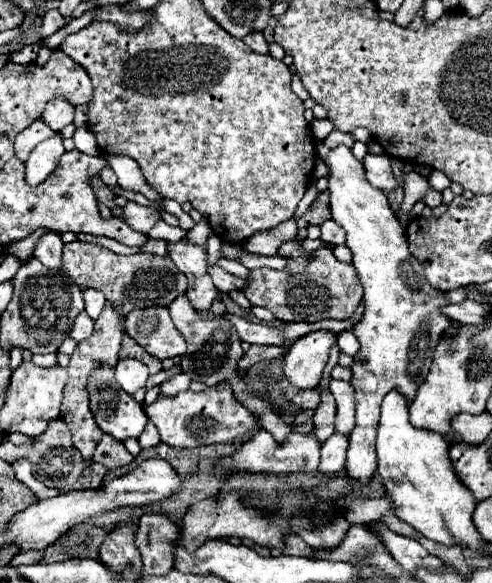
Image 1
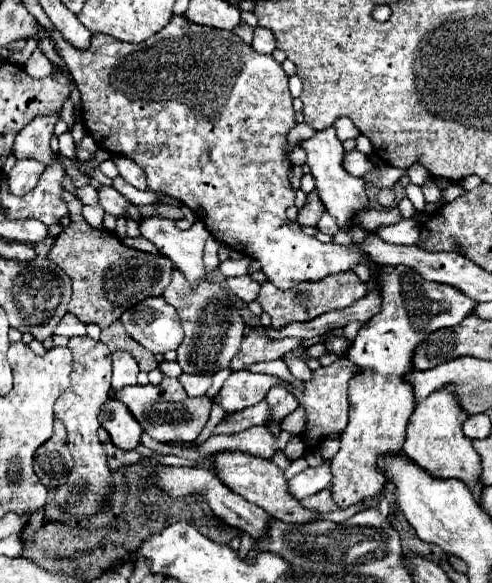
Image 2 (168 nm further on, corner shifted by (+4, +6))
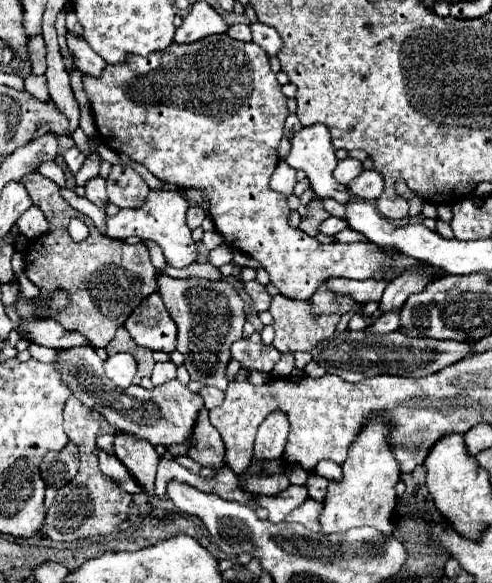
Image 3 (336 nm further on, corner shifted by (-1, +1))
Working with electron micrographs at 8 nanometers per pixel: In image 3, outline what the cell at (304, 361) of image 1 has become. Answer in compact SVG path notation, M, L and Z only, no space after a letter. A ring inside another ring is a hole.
M274 411L266 417L266 421L258 427L256 445L254 445L254 461L266 463L280 459L284 453L284 443L288 437L288 421L286 415Z

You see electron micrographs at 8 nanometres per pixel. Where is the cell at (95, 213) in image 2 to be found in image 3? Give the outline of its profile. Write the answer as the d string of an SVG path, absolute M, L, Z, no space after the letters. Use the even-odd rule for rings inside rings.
M150 191L146 203L138 209L120 209L114 217L108 217L108 237L112 239L126 239L126 237L140 237L142 241L154 241L162 247L166 261L172 267L188 267L190 263L198 261L196 243L192 241L190 229L186 225L186 209L188 203L182 199L178 191Z

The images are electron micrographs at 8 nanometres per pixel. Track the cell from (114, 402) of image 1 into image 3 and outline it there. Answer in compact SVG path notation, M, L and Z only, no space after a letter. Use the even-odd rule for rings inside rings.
M116 435L114 441L116 457L134 475L134 481L144 489L144 493L154 495L154 479L160 457L148 441L132 439L132 435Z

